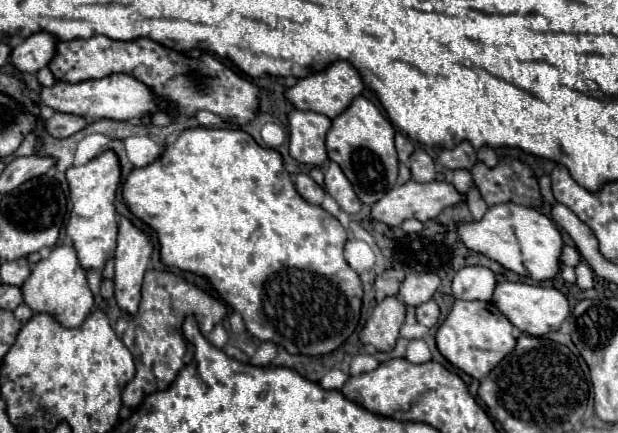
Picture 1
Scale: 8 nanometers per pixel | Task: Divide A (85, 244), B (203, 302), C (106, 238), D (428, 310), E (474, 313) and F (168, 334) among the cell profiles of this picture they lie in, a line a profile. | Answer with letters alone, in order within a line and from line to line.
A C
B F
D
E

